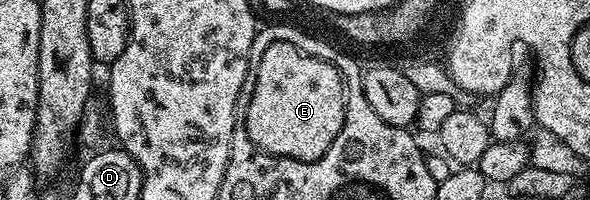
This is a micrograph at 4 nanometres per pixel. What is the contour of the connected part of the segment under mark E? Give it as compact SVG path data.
M270 43L270 47L266 47L266 51L262 51L262 55L255 62L254 80L250 85L250 93L251 89L252 98L248 101L248 114L245 117L243 114L242 124L246 127L246 131L250 135L252 142L263 153L269 153L275 157L289 157L290 159L298 159L299 161L316 161L327 151L330 143L334 143L338 131L342 131L342 127L344 126L344 77L338 71L338 67L334 67L326 59L318 59L314 55L310 55L306 51L294 47L290 43Z

